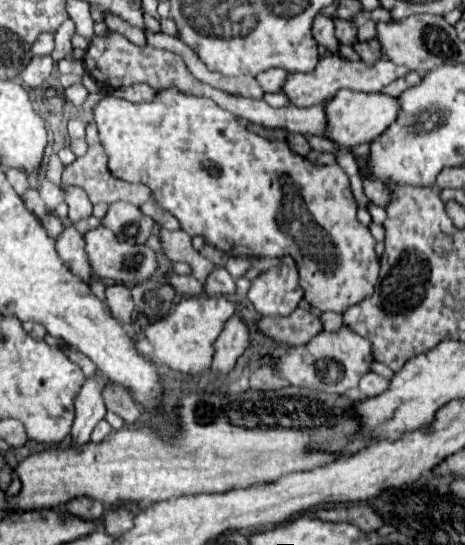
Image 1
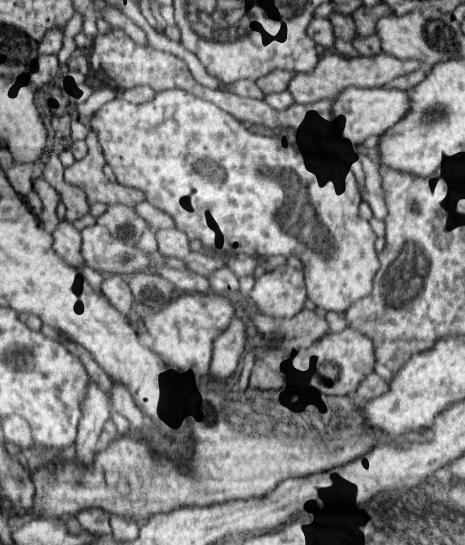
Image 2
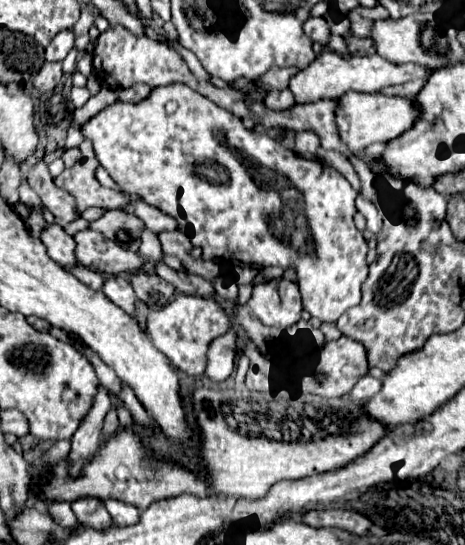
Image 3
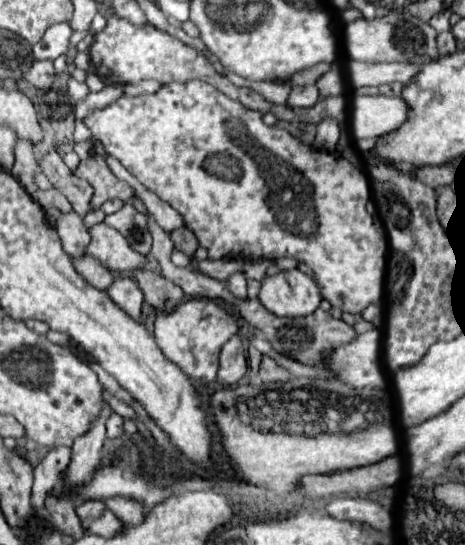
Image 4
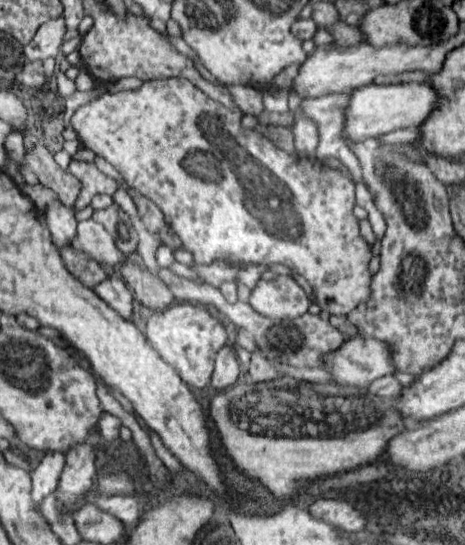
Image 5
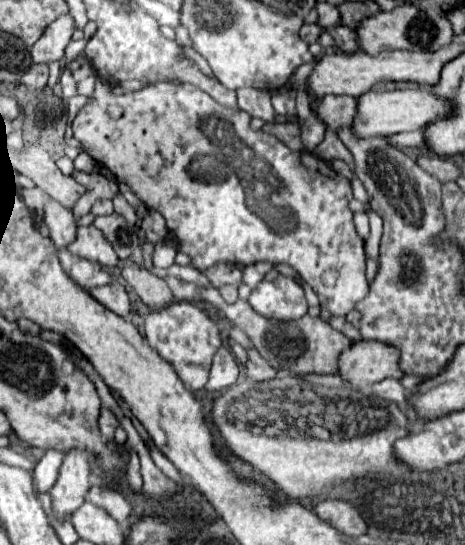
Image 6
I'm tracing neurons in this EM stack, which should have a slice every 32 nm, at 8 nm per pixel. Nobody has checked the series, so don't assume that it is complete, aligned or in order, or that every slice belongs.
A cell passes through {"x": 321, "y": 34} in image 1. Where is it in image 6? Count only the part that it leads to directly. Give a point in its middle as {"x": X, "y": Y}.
{"x": 310, "y": 33}

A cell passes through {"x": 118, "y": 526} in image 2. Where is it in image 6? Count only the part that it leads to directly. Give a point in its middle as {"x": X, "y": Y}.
{"x": 120, "y": 508}

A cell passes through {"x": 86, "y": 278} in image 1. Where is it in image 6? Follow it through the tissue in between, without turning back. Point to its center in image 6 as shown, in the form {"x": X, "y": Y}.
{"x": 63, "y": 228}

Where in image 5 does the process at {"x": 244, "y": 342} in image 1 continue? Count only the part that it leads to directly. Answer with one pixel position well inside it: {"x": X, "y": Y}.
{"x": 227, "y": 370}

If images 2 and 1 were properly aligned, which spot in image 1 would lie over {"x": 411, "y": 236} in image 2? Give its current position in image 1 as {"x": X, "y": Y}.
{"x": 410, "y": 242}

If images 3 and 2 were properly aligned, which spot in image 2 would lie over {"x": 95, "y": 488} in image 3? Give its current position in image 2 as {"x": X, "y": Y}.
{"x": 99, "y": 501}

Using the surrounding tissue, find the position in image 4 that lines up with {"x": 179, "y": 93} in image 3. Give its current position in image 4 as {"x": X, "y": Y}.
{"x": 195, "y": 90}

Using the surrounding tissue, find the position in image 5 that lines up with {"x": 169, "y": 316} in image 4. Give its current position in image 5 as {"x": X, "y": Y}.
{"x": 160, "y": 319}

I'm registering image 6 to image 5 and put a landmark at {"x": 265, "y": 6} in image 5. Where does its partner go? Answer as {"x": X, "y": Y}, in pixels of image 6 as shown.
{"x": 275, "y": 8}

